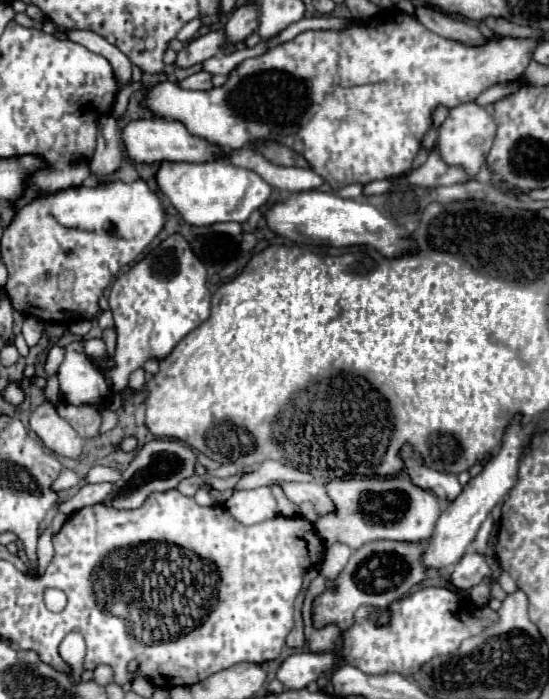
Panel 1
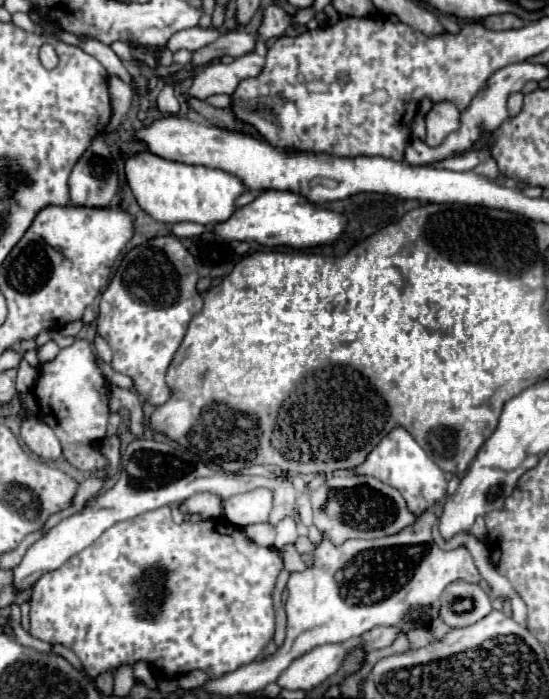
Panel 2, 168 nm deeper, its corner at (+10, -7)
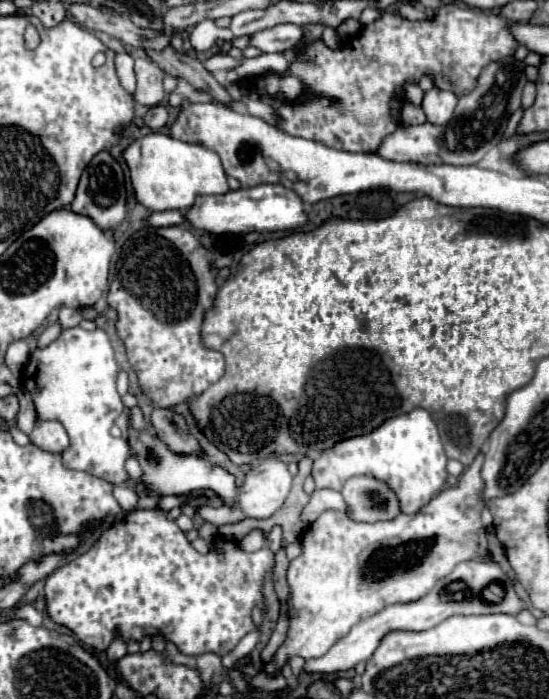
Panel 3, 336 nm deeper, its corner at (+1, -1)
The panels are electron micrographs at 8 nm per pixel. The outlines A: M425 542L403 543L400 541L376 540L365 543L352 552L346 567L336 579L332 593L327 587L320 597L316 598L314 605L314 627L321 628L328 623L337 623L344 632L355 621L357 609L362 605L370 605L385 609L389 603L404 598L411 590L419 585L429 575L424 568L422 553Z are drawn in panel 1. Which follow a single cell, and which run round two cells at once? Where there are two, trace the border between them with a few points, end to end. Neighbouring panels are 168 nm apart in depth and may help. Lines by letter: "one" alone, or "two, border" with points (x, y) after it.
A: one

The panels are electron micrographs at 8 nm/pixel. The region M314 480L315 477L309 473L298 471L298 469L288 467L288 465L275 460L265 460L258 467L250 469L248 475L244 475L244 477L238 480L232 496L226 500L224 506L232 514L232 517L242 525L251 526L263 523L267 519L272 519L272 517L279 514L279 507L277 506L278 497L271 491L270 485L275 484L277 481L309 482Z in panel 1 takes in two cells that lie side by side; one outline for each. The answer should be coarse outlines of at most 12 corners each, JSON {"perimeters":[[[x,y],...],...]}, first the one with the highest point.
{"perimeters":[[[265,460],[239,479],[235,490],[277,481],[309,482],[315,477],[275,460]],[[270,486],[235,490],[224,506],[245,526],[278,516]]]}

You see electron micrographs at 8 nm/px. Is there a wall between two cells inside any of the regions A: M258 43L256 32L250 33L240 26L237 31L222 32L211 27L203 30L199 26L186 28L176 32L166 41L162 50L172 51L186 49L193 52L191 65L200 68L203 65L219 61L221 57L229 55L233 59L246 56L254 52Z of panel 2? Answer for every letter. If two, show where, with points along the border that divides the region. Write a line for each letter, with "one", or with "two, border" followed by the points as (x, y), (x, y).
A: two, border (227, 33), (210, 43), (193, 52)

